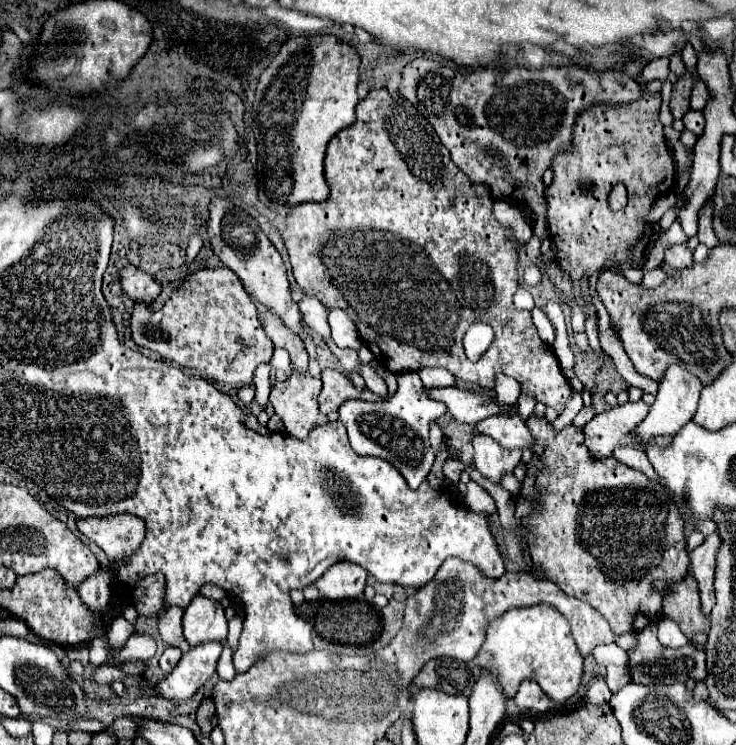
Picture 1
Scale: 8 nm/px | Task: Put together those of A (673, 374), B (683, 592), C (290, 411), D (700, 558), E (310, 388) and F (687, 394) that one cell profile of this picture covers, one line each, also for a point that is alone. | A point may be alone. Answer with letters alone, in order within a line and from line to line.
A F
B
C E
D

